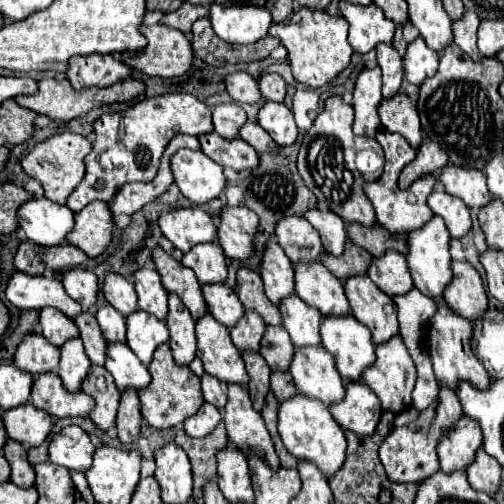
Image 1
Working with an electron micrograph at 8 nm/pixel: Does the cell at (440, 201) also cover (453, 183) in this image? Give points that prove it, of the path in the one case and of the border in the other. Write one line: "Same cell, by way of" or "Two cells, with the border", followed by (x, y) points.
Two cells, with the border (443, 189), (448, 194), (451, 194), (452, 196), (458, 197), (460, 198), (460, 200), (463, 200), (464, 204), (466, 204), (466, 206), (469, 207)

